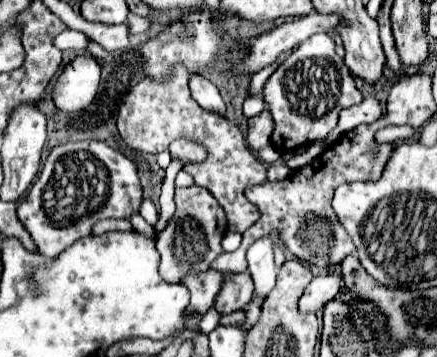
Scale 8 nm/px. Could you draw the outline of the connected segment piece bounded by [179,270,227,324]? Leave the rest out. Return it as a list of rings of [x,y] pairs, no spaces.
[[[207,270],[207,272],[193,272],[193,274],[185,276],[183,280],[179,280],[179,284],[183,284],[191,292],[191,302],[183,312],[185,324],[195,314],[205,314],[213,306],[217,294],[221,292],[219,286],[223,286],[225,276],[227,276],[225,272]]]

